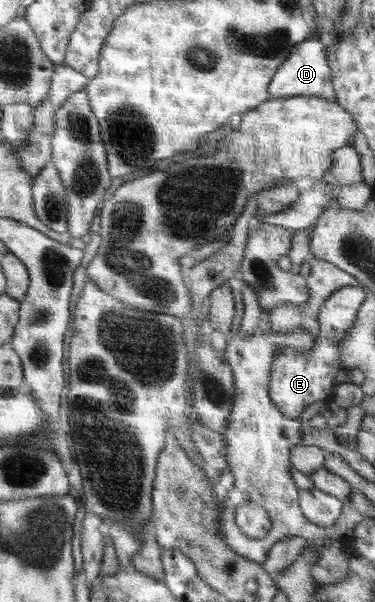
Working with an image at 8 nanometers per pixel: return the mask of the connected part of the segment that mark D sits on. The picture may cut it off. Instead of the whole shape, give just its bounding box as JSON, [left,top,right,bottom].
[268,34,336,102]

